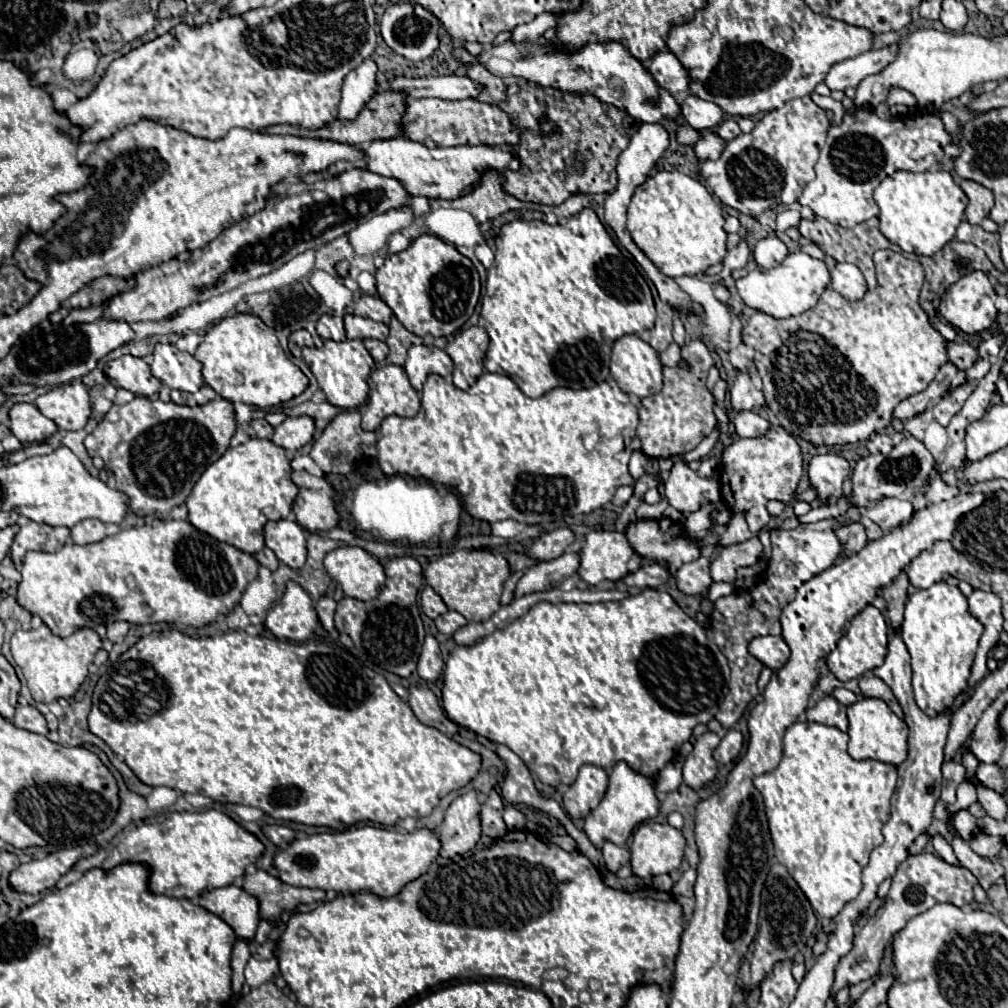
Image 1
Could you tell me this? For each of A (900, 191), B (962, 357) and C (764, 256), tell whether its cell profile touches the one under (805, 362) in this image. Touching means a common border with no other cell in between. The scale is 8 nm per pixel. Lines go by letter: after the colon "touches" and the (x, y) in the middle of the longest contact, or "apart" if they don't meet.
A: touches (908, 254)
B: touches (946, 351)
C: apart

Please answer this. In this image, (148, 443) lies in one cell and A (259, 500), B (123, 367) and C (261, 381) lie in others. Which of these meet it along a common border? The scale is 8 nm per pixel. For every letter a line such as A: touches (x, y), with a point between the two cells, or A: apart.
A: touches (204, 471)
B: touches (146, 396)
C: touches (226, 399)

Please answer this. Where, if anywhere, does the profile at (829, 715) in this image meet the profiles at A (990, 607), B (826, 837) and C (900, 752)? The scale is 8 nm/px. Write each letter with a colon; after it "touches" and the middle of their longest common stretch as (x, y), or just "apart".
A: apart
B: touches (828, 725)
C: touches (847, 720)

